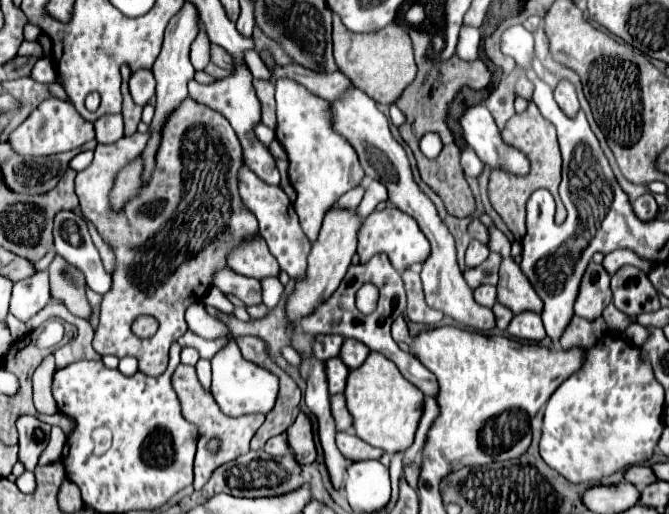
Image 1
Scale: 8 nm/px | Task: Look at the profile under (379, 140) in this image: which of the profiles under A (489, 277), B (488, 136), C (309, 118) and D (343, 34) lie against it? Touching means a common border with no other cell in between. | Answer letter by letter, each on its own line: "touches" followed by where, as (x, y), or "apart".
A: touches (466, 281)
B: apart
C: touches (346, 140)
D: touches (365, 92)

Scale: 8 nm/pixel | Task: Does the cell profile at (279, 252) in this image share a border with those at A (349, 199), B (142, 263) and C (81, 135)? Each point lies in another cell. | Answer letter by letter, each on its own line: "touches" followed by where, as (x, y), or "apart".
A: apart
B: touches (242, 199)
C: apart

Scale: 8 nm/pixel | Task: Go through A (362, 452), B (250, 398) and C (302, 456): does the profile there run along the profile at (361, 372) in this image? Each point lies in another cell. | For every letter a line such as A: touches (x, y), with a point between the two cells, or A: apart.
A: touches (367, 442)
B: apart
C: apart

